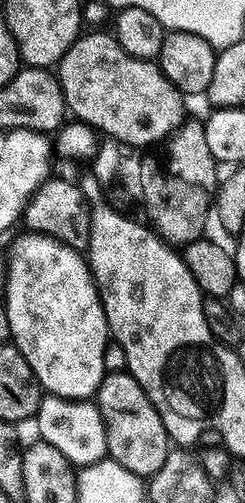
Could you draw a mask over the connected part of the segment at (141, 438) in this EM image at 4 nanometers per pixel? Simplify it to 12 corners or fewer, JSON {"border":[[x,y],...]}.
{"border":[[104,375],[94,403],[111,459],[141,478],[170,450],[146,390]]}

